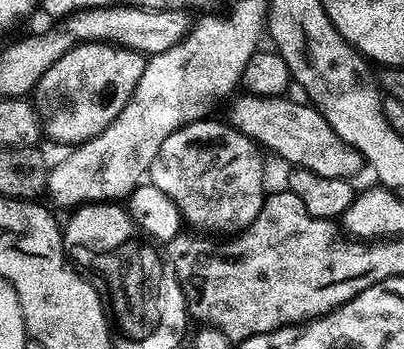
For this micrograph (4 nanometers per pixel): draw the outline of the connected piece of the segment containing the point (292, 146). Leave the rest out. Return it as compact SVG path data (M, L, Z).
M243 92L240 98L230 99L231 107L225 115L226 121L234 130L239 130L258 142L264 151L276 154L288 162L288 167L308 170L317 176L330 178L354 179L359 169L364 169L365 163L361 155L319 115L319 111L310 104L293 104L286 96L263 97L253 93Z

